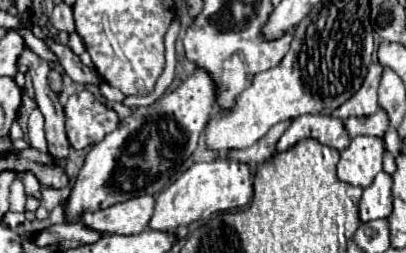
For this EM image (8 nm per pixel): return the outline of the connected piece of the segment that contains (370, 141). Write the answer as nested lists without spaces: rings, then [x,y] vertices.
[[[356,137],[350,147],[340,153],[338,177],[344,183],[368,187],[382,171],[384,143],[380,137]]]

